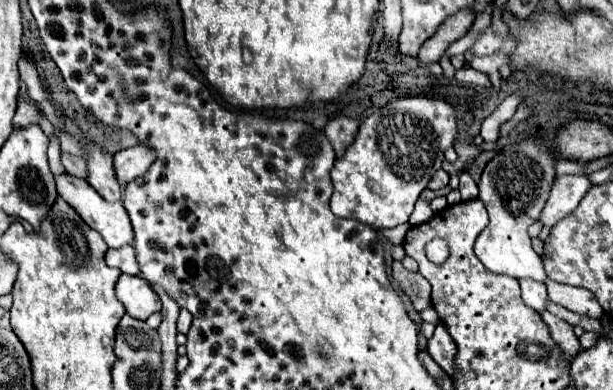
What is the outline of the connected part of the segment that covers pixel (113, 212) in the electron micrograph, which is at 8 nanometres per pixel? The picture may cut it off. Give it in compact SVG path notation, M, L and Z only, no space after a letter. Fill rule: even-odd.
M61 175L55 177L57 181L57 191L63 199L67 199L67 203L71 203L71 207L75 207L75 211L79 211L79 215L83 217L83 221L93 227L95 231L99 231L105 239L105 243L113 249L119 249L123 245L129 245L133 241L133 227L131 227L131 219L123 207L121 201L117 203L107 203L85 179L77 179L73 175Z

